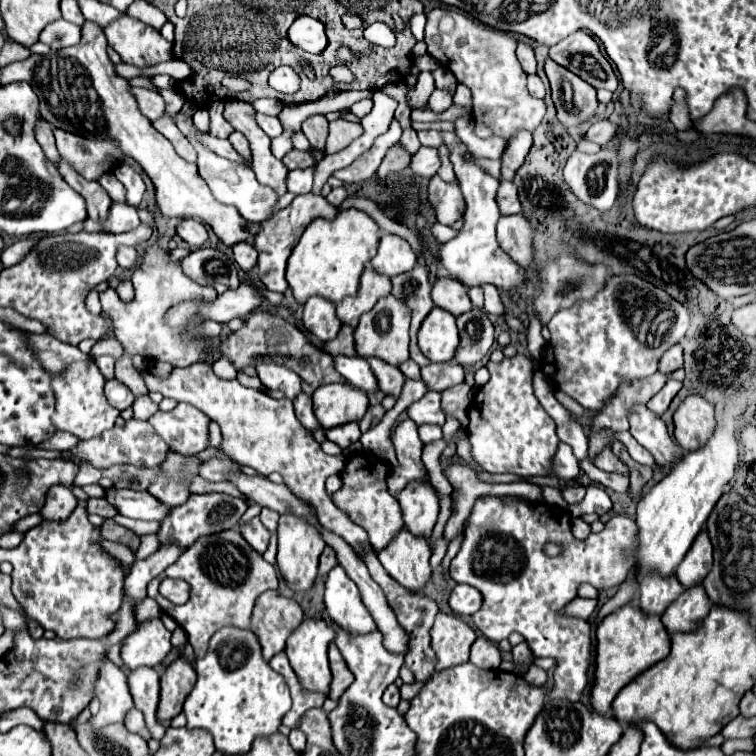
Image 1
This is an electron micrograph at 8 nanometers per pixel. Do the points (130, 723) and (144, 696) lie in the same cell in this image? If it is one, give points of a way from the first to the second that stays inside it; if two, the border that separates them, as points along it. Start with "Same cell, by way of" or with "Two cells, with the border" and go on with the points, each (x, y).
Two cells, with the border (135, 709), (139, 709), (144, 714), (144, 719), (152, 738)

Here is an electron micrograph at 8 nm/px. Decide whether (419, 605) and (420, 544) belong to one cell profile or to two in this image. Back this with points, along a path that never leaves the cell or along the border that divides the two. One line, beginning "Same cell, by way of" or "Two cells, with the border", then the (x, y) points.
Two cells, with the border (376, 553), (386, 573), (391, 578), (394, 578), (398, 585), (410, 590), (410, 593), (421, 592)

